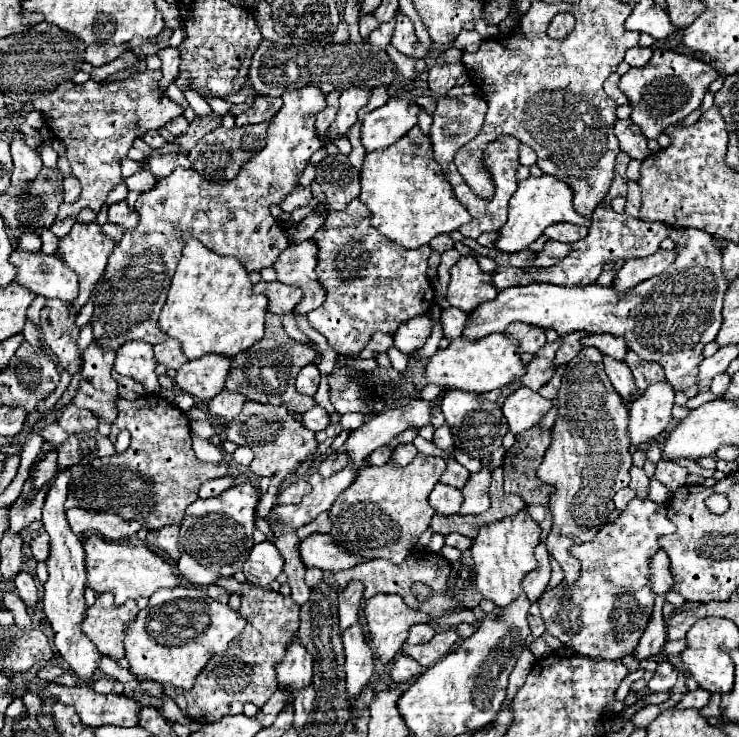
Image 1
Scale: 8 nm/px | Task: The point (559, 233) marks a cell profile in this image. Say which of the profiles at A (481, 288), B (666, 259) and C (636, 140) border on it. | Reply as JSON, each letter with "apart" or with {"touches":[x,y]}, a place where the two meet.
{"A":"apart","B":"apart","C":"apart"}

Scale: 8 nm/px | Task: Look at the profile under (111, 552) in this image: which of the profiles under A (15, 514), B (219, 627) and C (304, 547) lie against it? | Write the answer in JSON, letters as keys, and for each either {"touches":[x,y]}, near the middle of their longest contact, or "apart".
{"A":"apart","B":{"touches":[163,587]},"C":"apart"}

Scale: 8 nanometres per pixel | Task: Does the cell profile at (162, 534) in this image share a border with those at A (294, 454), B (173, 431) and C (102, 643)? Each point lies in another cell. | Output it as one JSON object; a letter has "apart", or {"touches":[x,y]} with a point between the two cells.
{"A":"apart","B":{"touches":[164,526]},"C":"apart"}

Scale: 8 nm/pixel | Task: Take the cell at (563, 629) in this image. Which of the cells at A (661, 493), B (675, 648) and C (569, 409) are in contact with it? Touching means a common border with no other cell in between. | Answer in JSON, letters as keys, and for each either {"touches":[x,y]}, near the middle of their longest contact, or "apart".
{"A":{"touches":[656,502]},"B":"apart","C":{"touches":[578,558]}}

